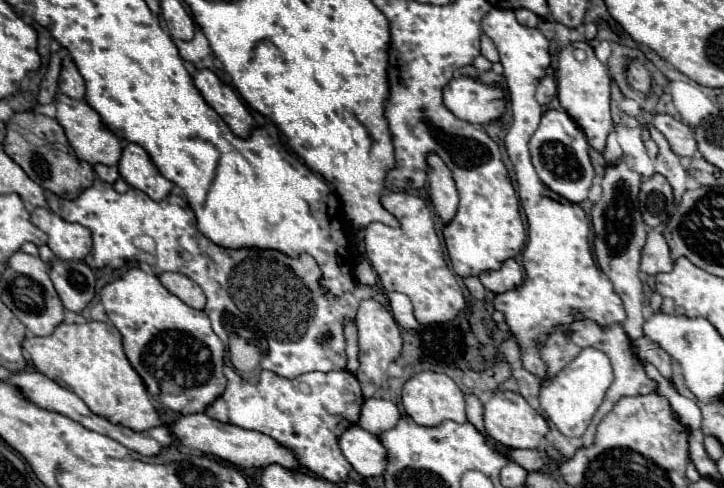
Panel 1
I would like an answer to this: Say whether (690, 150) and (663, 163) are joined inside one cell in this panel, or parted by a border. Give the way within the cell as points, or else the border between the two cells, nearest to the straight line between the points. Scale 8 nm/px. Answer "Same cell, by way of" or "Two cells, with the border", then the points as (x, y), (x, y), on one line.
Two cells, with the border (651, 119), (653, 126), (656, 126), (656, 129), (660, 130), (661, 134), (664, 134), (664, 137), (668, 140), (672, 151), (684, 159)

